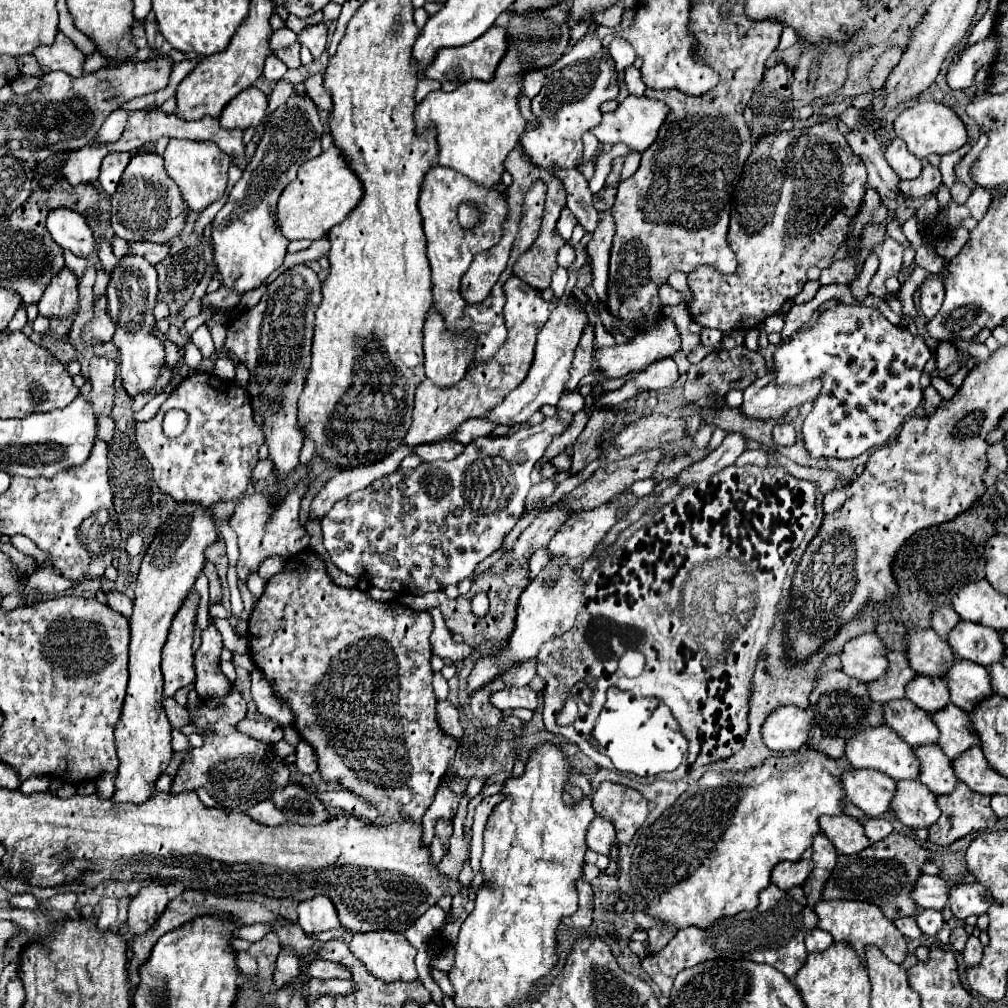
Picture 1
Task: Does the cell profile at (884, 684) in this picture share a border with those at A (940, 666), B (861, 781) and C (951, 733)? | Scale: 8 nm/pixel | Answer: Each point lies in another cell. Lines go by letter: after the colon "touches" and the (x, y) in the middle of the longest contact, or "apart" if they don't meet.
A: touches (910, 664)
B: apart
C: apart

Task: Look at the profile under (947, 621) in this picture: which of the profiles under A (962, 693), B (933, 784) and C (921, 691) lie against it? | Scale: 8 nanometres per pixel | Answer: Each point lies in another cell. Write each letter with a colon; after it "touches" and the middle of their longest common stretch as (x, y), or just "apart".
A: apart
B: apart
C: apart

